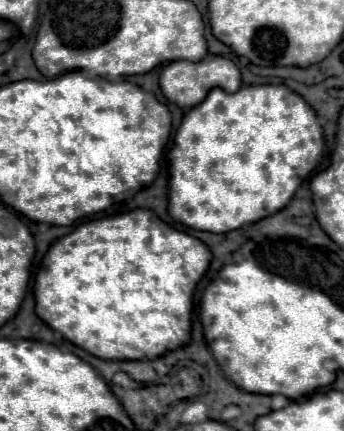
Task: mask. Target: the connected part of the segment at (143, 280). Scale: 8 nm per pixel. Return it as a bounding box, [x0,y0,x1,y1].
[34,210,212,360]

